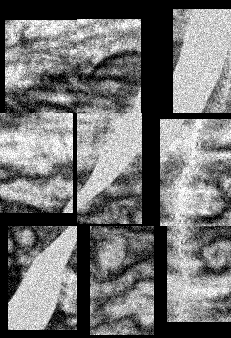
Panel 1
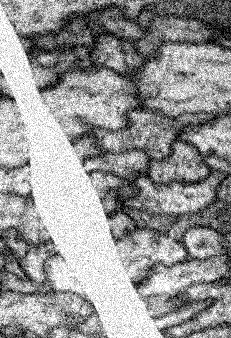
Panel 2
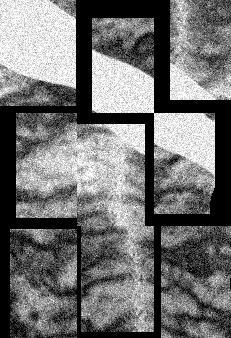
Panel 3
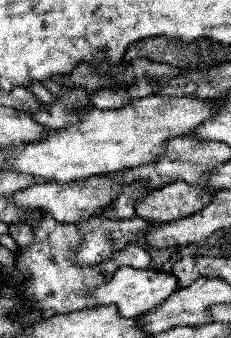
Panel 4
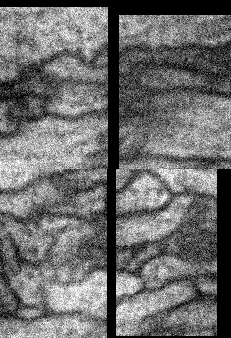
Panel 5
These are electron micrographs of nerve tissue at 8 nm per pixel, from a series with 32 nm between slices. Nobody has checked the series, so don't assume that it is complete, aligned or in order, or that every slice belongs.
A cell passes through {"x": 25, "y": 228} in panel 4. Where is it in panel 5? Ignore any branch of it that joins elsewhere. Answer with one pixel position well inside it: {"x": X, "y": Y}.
{"x": 8, "y": 253}

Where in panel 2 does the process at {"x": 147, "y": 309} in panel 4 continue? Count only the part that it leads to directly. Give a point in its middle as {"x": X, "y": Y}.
{"x": 131, "y": 258}

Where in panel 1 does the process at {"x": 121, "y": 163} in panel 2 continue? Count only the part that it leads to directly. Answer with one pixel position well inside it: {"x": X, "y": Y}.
{"x": 114, "y": 215}

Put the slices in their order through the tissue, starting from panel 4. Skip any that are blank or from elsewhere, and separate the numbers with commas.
4, 3, 1, 5, 2

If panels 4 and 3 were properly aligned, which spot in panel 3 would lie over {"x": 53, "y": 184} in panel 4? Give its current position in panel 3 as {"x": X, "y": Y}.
{"x": 37, "y": 199}

